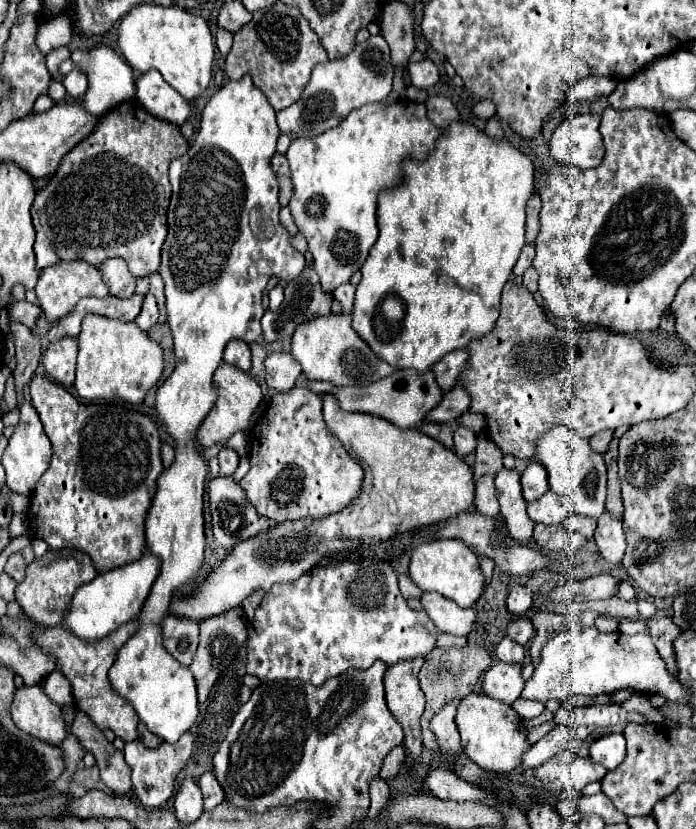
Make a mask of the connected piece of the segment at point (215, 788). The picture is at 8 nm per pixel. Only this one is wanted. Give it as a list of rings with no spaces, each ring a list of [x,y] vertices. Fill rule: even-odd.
[[[206,772],[200,780],[198,786],[204,794],[204,810],[214,810],[222,800],[224,800],[224,790],[216,780],[214,772]]]

